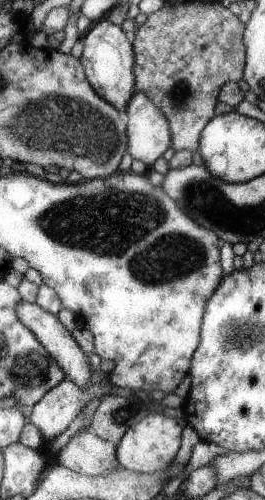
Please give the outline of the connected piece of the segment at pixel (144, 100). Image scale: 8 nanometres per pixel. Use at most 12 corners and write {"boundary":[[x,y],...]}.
{"boundary":[[133,92],[129,154],[151,169],[173,144],[161,108]]}

